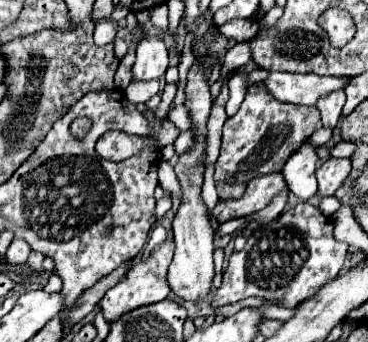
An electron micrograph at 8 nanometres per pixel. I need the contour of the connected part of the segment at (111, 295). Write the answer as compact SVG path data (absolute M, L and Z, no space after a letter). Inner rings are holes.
M165 241L161 247L151 251L151 255L147 259L143 259L141 263L137 261L131 267L131 271L127 273L127 277L119 285L115 285L113 289L109 289L105 293L105 297L99 301L99 309L103 311L103 317L105 317L105 321L109 325L113 321L117 321L117 317L121 317L123 313L129 313L129 311L133 311L133 309L137 309L141 305L151 305L155 301L163 301L171 293L171 289L167 285L167 267L171 263L173 249L175 249L173 241Z

